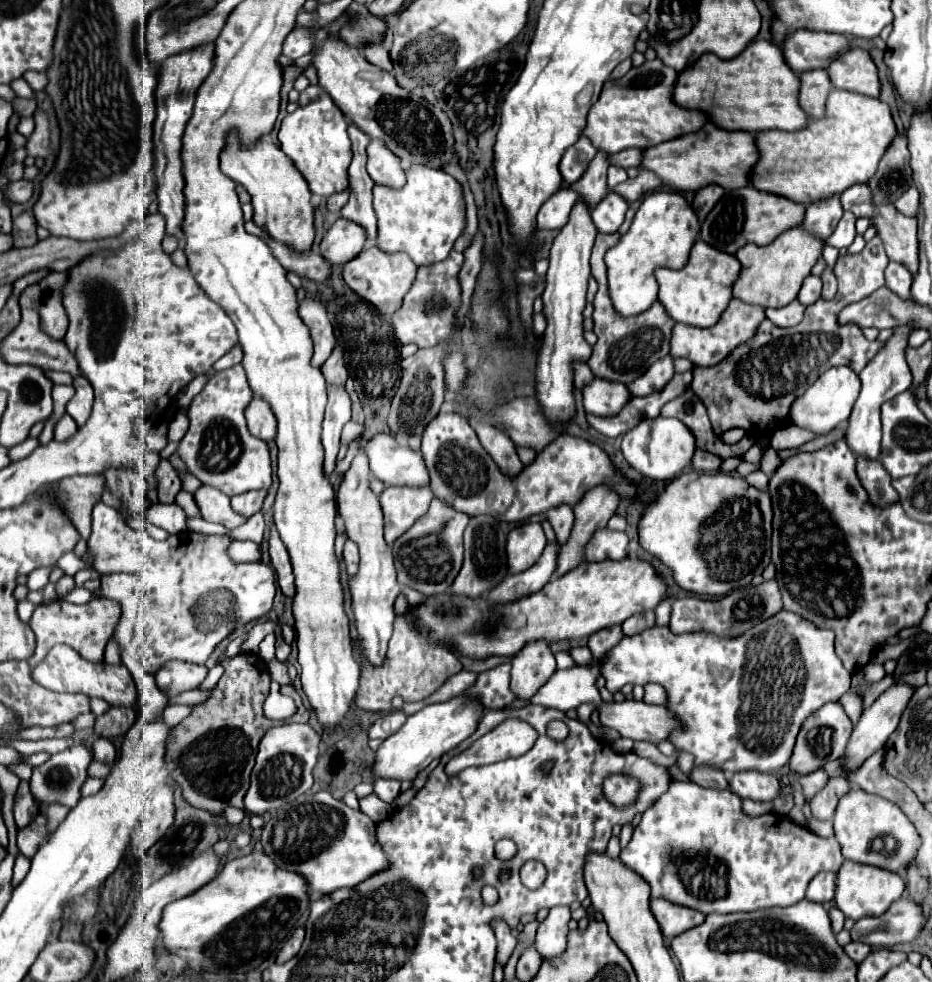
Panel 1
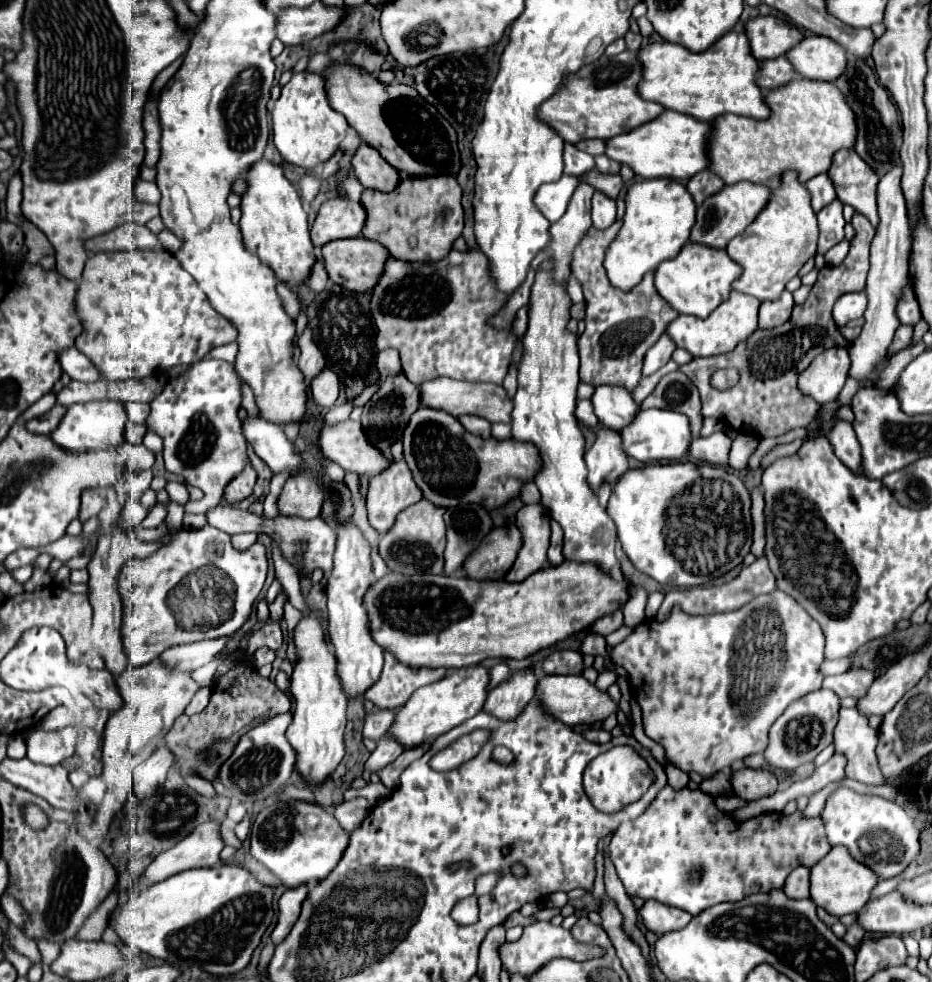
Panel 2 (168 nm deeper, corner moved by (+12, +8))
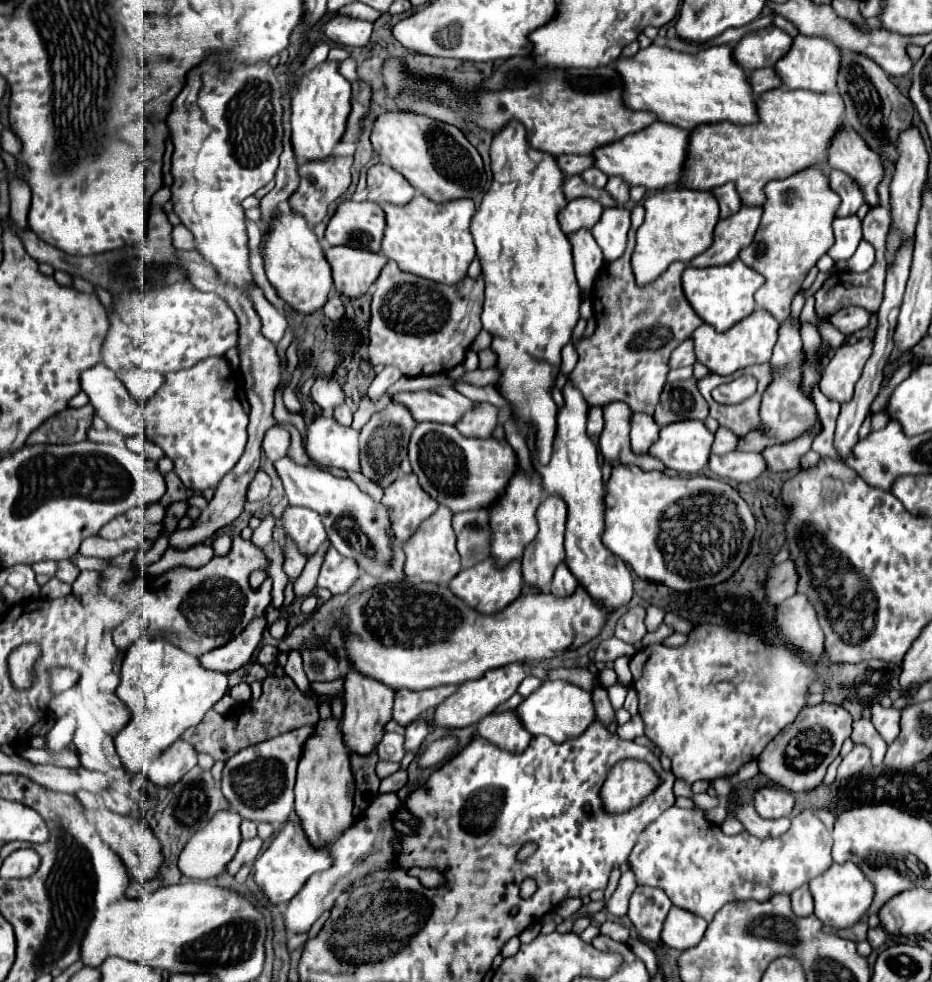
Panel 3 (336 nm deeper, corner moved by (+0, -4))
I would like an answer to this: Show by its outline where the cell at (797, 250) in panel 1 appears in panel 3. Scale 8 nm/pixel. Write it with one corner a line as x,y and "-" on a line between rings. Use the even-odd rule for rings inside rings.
813,167
781,181
769,181
765,193
767,201
759,229
753,243
739,253
739,259
765,277
765,285
755,293
757,307
769,311
777,321
785,321
805,275
835,243
831,221
839,207
839,197
829,189
829,179

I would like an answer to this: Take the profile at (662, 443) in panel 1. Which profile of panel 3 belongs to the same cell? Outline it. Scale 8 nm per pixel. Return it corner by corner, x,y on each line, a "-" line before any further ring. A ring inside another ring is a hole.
677,421
661,429
649,455
657,457
673,471
695,475
707,465
711,443
713,433
709,433
703,421

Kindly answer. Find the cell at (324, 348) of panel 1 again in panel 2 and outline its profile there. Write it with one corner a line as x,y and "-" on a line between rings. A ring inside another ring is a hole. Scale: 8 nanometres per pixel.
305,329
301,339
299,339
299,369
301,373
305,375
307,381
311,381
313,377
317,377
323,369
325,369
325,357
323,353
319,351
313,335
311,335
311,329

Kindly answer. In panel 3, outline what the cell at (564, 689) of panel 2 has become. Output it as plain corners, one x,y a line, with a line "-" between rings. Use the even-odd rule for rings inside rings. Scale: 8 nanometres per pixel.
545,681
537,693
531,693
519,707
519,717
527,725
531,735
545,735
555,743
575,739
587,731
587,727
597,719
593,691
573,685
569,681

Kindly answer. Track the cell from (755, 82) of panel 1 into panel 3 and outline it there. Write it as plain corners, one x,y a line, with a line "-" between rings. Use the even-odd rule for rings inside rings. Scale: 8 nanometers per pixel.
649,45
631,59
619,59
617,71
623,77
623,101
629,109
651,111
659,121
693,131
697,125
711,123
759,123
757,103
747,71
733,59
731,45
713,45
695,55
669,47

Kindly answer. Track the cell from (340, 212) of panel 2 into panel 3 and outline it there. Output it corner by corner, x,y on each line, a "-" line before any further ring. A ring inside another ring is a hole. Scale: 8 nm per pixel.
343,201
325,229
325,241
331,247
347,245
355,249
381,251
385,231
385,213
371,201

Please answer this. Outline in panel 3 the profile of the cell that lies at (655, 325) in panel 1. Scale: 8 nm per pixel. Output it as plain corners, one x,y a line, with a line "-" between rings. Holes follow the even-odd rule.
635,229
629,231
629,241
627,241
627,249
623,257
607,263
593,285
593,317
597,321
597,329
589,339
575,341
579,361
569,377
571,377
571,383
583,393
589,405
607,405
611,401
623,401
631,407
631,411
653,415
661,389
665,385
667,373
669,373
667,361
669,361
671,351
677,345
681,345
685,339
689,339
691,333
703,321
695,315
695,311
687,303
681,289
681,273
687,265
675,261
669,265
667,273
659,277
659,281
653,281
645,287
637,287
631,275
631,263
629,263
633,247
635,247

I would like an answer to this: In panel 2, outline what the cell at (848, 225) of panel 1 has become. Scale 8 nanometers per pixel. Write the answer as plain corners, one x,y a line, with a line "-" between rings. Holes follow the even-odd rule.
835,199
831,205
823,207
817,213
817,219
819,219
819,233
821,233
817,251
819,251
819,255
825,255
833,245
843,241
843,227
845,227
843,203
839,199

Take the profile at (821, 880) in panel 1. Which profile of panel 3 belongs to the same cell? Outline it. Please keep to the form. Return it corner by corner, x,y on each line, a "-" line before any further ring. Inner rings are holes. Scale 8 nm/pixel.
803,885
791,893
791,907
793,907
793,913
799,917
807,917
813,913
813,897
809,891
809,885

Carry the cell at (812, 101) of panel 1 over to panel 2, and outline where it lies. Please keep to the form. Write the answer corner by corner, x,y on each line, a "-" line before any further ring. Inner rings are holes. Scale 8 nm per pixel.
783,55
777,59
769,59
769,61
759,63
759,77
757,77
759,89
769,91
769,89
787,85
791,79
795,79
795,71

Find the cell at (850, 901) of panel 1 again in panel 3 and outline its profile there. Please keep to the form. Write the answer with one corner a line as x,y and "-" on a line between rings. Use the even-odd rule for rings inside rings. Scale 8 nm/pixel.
851,861
841,863
841,865
833,863
823,875
809,881
809,889
815,899
815,915
825,925
831,925
837,929
851,927
857,921
861,921
863,915
869,911
873,897
875,897
875,885
871,885
871,881
867,881
865,873

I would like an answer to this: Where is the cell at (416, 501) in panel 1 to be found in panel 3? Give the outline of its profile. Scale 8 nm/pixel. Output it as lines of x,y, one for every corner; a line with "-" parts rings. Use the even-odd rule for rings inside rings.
413,473
395,479
381,501
389,509
393,533
399,543
405,543
415,529
437,509
437,501
423,491

